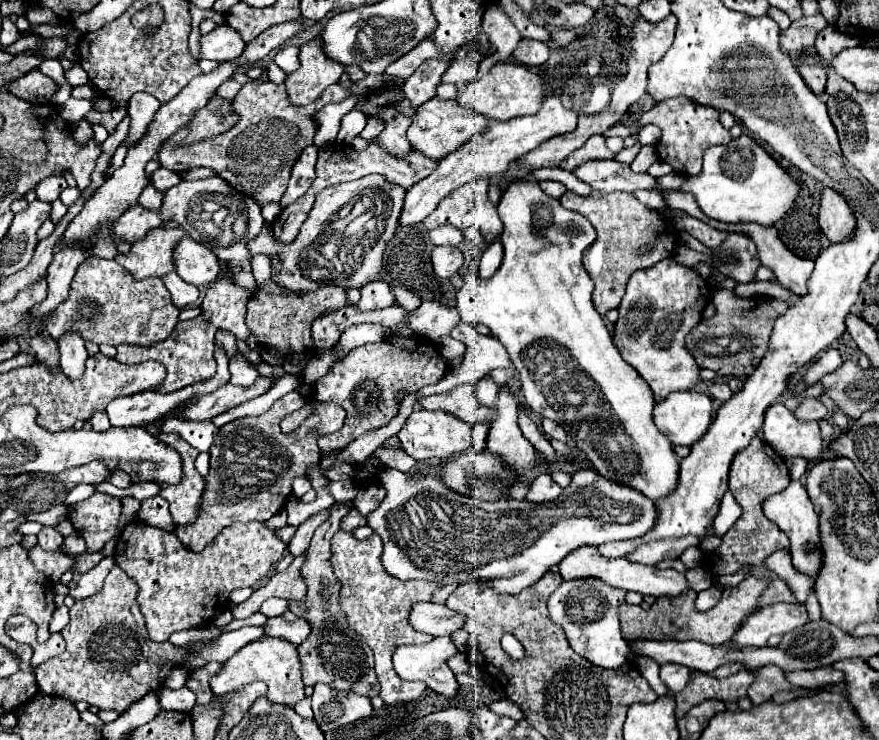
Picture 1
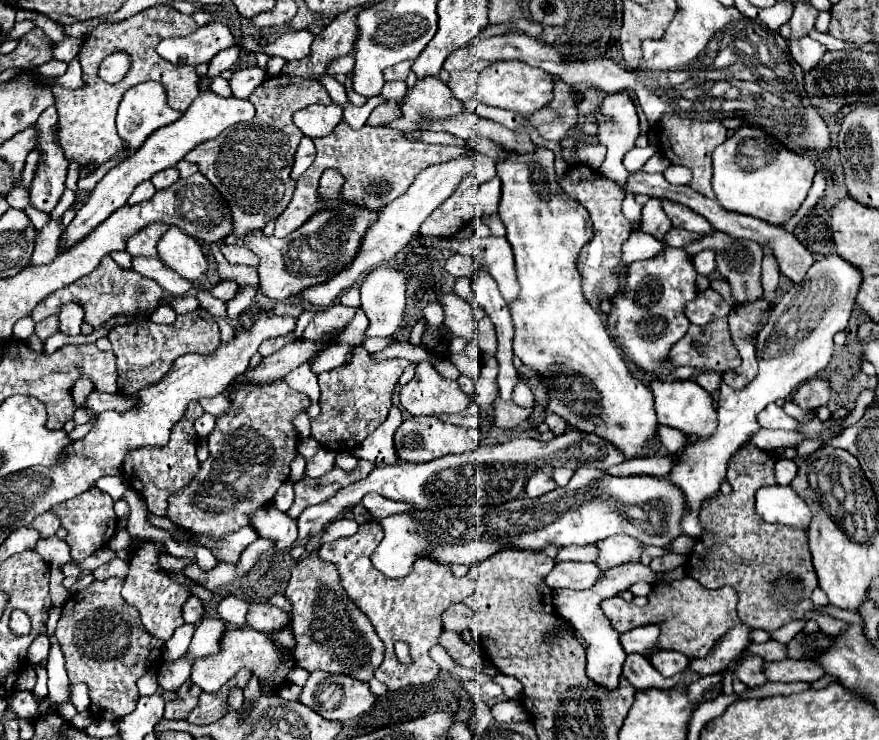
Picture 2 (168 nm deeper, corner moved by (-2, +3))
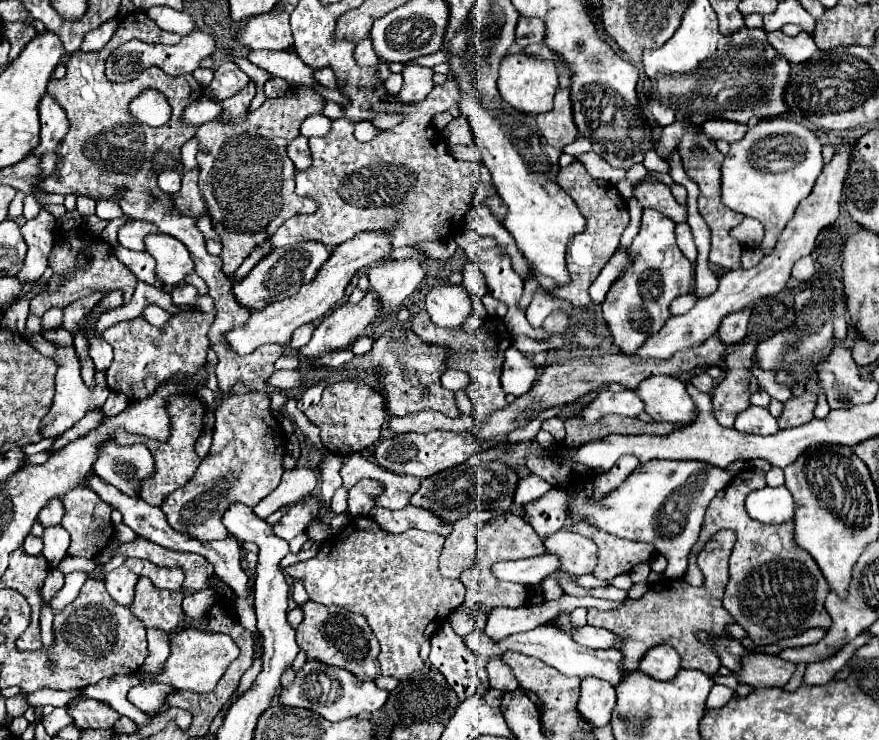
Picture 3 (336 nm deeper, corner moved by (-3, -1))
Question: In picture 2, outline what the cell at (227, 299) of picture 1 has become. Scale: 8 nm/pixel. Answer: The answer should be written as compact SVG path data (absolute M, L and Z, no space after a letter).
M281 74L267 78L259 88L255 88L249 100L257 110L253 120L223 130L215 140L205 140L193 148L185 160L199 166L199 172L219 190L229 206L237 242L231 246L221 246L223 256L231 264L257 268L259 260L247 248L245 236L253 230L261 230L269 220L281 216L295 190L291 166L303 132L293 124L293 114L309 104L331 104L331 98L325 88L313 78Z

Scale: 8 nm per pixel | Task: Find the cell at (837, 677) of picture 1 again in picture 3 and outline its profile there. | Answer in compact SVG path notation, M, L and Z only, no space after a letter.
M748 654L744 656L744 670L740 672L738 682L750 684L754 688L784 686L796 672L796 664L786 662L770 654Z

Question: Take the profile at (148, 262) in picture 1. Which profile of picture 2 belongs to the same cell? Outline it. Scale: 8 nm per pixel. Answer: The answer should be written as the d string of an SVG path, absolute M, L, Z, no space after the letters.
M149 224L147 228L141 228L131 240L127 240L127 252L131 256L153 256L157 258L157 240L167 232L167 224Z

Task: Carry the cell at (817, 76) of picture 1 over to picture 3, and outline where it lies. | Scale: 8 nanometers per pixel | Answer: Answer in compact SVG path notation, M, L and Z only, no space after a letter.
M768 32L768 42L782 56L786 56L792 64L800 64L804 60L810 60L818 52L818 46L814 44L812 36L806 32L800 32L794 38L784 36L782 32Z

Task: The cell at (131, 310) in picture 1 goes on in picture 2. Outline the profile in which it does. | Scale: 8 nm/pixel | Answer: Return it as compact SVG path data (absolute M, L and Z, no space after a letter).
M105 256L91 274L61 288L59 292L53 292L51 296L47 296L47 300L43 300L43 304L37 304L37 308L33 308L33 312L31 312L31 318L35 322L41 322L51 314L59 314L59 310L65 302L77 302L85 308L85 322L89 322L93 328L99 328L117 314L129 314L129 312L141 312L141 310L155 312L155 308L159 306L163 296L165 296L165 292L155 280L143 278L135 270L123 270L121 266L117 266L117 262L111 256Z

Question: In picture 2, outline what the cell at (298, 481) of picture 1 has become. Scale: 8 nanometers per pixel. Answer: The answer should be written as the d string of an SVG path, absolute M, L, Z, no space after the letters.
M298 455L291 463L291 472L289 479L295 483L305 477L306 460L303 456Z

